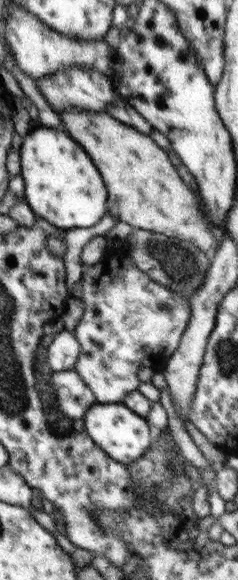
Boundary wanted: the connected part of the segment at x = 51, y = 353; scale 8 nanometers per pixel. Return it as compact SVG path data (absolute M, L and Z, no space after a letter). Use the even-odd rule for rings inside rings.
M63 330L54 333L54 339L46 351L50 369L54 371L70 370L75 367L81 345L73 332Z

